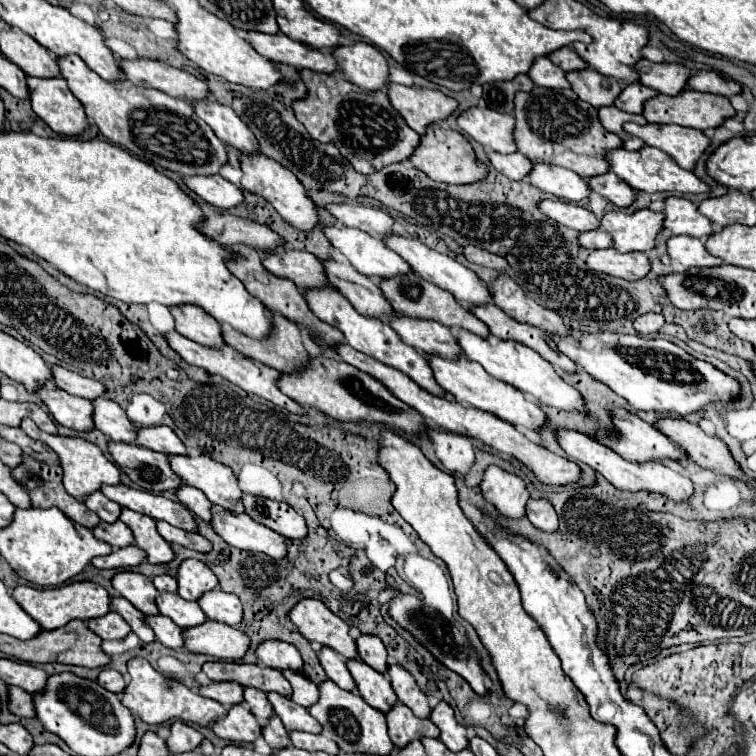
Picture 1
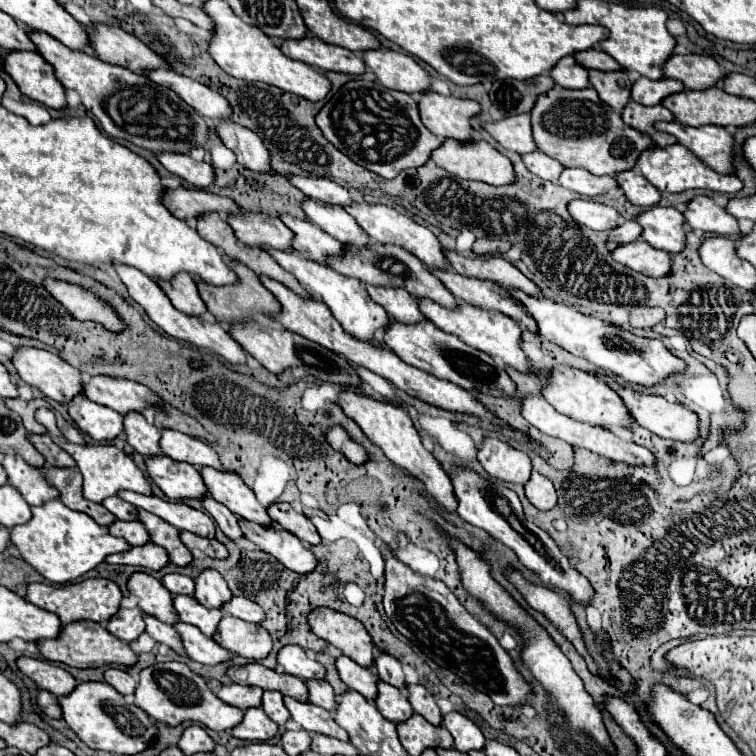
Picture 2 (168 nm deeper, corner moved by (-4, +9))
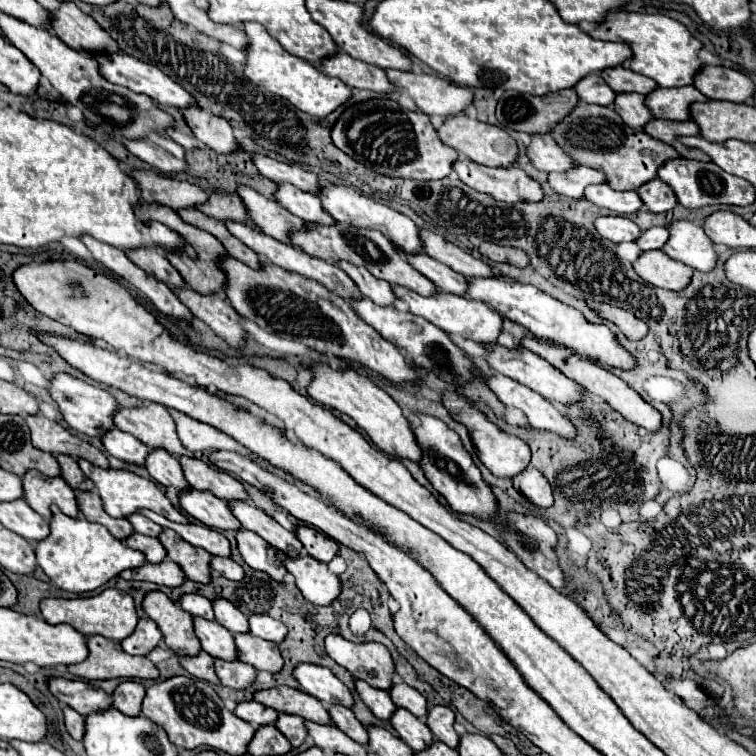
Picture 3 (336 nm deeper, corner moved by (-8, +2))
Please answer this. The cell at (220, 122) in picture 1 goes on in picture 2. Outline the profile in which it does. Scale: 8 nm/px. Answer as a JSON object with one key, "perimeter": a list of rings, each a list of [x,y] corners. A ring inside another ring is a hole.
{"perimeter":[[[155,69],[155,71],[141,71],[145,77],[149,77],[153,83],[169,87],[173,93],[177,93],[185,103],[189,103],[199,115],[219,121],[219,119],[229,119],[231,117],[231,105],[223,95],[217,91],[185,77],[179,75],[171,69]]]}

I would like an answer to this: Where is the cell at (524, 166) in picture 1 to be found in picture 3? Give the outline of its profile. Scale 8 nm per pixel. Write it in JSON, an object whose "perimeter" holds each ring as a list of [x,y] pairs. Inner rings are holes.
{"perimeter":[[[577,166],[567,172],[549,172],[547,180],[549,180],[549,186],[557,194],[563,194],[569,198],[583,198],[585,186],[605,182],[605,178],[599,170],[585,168],[585,166]]]}

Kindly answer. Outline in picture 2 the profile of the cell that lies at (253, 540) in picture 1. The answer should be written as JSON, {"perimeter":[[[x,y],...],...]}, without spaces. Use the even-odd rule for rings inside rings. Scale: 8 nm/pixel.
{"perimeter":[[[241,519],[241,529],[249,541],[253,541],[261,551],[275,555],[291,571],[309,575],[317,567],[317,557],[293,533],[289,533],[277,525],[261,527],[261,525],[249,523],[245,519]]]}

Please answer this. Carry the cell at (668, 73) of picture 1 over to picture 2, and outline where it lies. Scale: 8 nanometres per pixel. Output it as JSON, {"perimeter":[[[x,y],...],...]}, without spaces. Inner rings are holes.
{"perimeter":[[[673,55],[665,63],[665,77],[683,81],[687,89],[709,89],[717,85],[725,73],[709,55]]]}

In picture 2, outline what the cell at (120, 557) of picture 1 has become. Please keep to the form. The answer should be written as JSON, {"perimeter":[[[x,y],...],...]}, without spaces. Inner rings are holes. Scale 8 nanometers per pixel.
{"perimeter":[[[147,543],[143,547],[131,547],[125,553],[115,553],[107,557],[107,563],[115,565],[137,565],[151,571],[159,571],[169,563],[169,555],[155,543]]]}

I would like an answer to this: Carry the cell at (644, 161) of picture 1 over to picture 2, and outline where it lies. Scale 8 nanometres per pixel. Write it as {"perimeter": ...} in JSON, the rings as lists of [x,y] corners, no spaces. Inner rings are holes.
{"perimeter":[[[669,145],[669,147],[655,147],[641,153],[637,161],[637,169],[661,191],[661,193],[681,193],[687,189],[711,189],[719,193],[737,193],[743,189],[743,183],[735,175],[721,175],[707,167],[697,155],[693,155],[683,145]]]}

